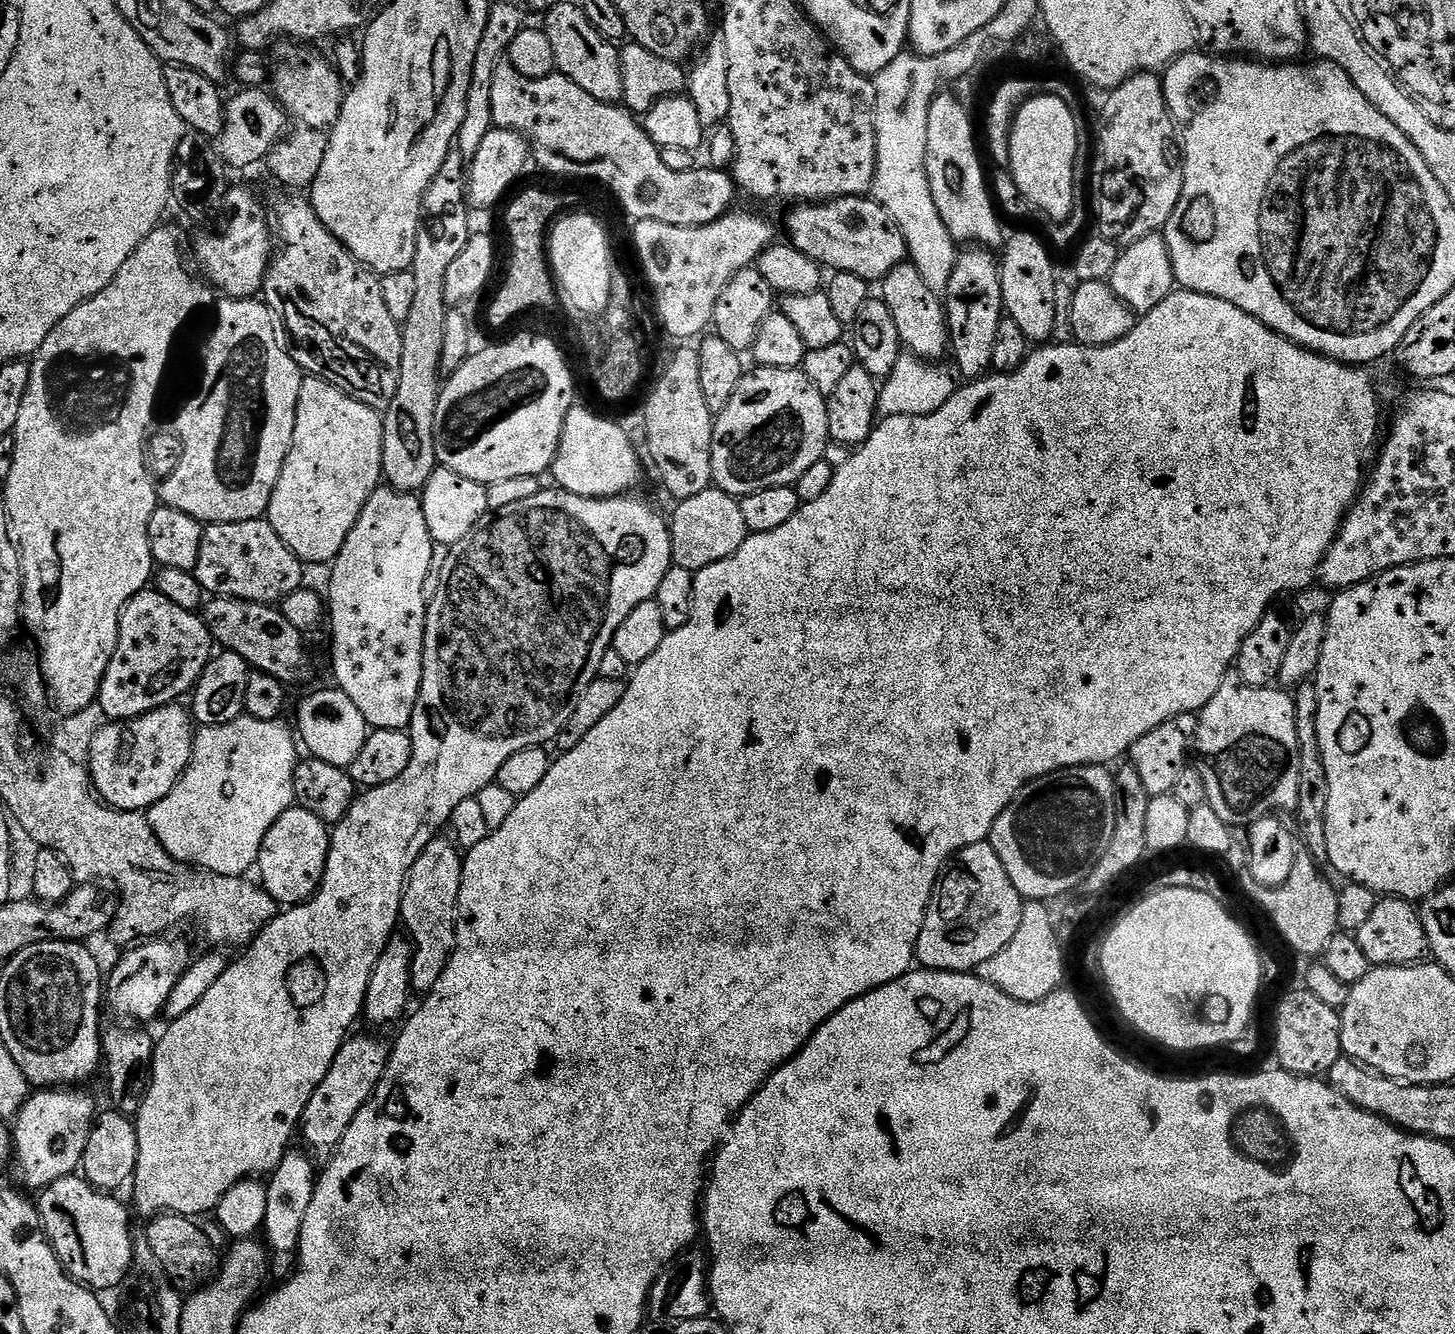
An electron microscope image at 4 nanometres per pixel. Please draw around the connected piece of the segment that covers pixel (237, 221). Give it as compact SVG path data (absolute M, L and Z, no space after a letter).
M229 187L222 199L223 206L228 211L228 221L221 232L212 232L197 242L196 260L200 263L203 279L217 293L234 300L246 300L263 289L264 276L274 259L274 232L266 204L250 189Z

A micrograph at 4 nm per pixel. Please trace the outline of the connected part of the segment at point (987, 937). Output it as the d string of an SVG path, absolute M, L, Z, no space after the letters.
M991 843L966 846L945 864L936 879L922 934L918 934L915 963L934 972L971 973L1014 938L1025 903Z

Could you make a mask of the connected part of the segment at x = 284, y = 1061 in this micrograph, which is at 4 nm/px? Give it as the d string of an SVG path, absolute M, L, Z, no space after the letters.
M541 490L534 494L534 498L525 498L522 502L513 502L511 506L502 506L502 510L497 512L489 511L488 515L476 523L474 530L470 530L470 534L462 538L462 542L449 547L446 566L442 566L442 578L438 582L438 594L434 594L434 598L428 601L424 631L424 673L420 697L414 706L410 725L410 766L406 766L406 770L402 770L402 774L398 774L394 782L386 782L386 786L369 788L357 795L347 814L331 829L332 841L328 847L326 870L320 888L312 895L311 900L293 904L277 914L257 934L255 940L247 945L245 952L248 953L229 963L222 978L214 982L214 987L203 996L202 1002L198 1002L194 1010L182 1014L182 1018L171 1021L167 1025L168 1029L155 1041L148 1092L134 1117L138 1134L138 1162L134 1177L136 1208L144 1218L158 1216L162 1212L176 1212L179 1216L200 1218L203 1212L211 1213L215 1210L220 1205L220 1199L238 1181L260 1178L275 1171L292 1144L292 1135L297 1135L300 1119L310 1098L314 1098L314 1090L318 1090L318 1082L326 1078L326 1070L330 1070L334 1054L338 1054L344 1041L349 1039L356 1019L361 1019L374 966L400 924L404 884L408 881L408 871L414 866L418 854L422 854L428 843L441 835L440 827L443 824L445 827L451 821L454 810L458 810L458 802L477 799L482 789L497 783L496 775L511 755L516 751L547 745L547 740L548 743L555 741L562 726L566 726L570 714L574 714L578 698L582 698L586 686L590 686L590 682L596 679L598 662L602 662L602 654L606 654L606 650L612 647L614 634L618 626L626 622L626 614L630 614L634 606L653 599L662 578L666 578L669 568L673 567L669 521L665 517L663 520L646 501L639 500L636 494L593 498L563 490L555 491Z

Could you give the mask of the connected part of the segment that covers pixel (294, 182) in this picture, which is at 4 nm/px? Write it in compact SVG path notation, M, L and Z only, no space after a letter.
M287 38L273 43L270 48L270 91L287 112L291 131L283 142L270 150L266 167L269 174L278 183L285 184L288 190L311 189L322 166L322 158L326 158L330 134L338 122L346 95L346 84L336 68L328 60L327 64L312 48L315 47L301 46Z

